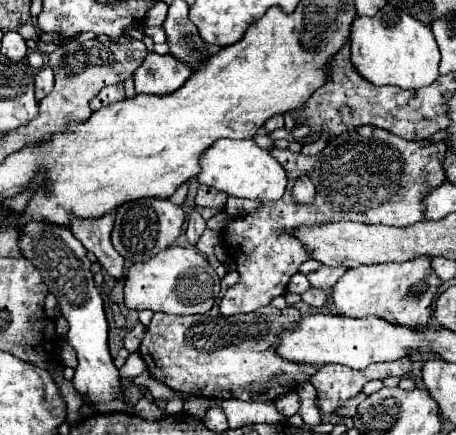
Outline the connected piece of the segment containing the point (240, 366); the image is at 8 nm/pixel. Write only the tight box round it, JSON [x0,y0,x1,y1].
[140,301,318,401]

